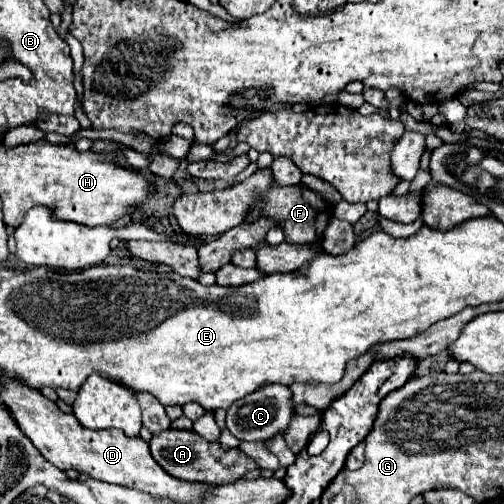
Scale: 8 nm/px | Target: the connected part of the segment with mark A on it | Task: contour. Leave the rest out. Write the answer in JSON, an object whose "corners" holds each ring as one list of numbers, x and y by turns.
{"corners":[[166,430,152,434,152,440,148,442,150,452,154,460,170,474,176,476,178,480,188,480,188,482,202,482,202,484,228,484,236,482,242,478,246,472,256,470,256,462,238,448,232,450,222,450,218,442,206,442,202,436,198,436,192,430]]}

